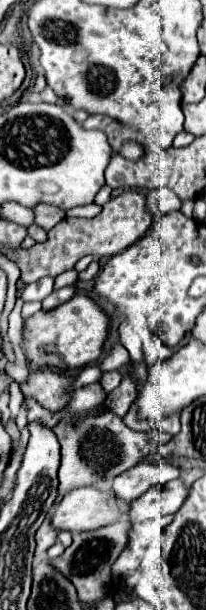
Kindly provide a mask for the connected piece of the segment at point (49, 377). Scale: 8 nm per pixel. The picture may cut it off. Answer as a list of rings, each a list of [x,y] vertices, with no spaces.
[[[36,370],[30,374],[28,384],[20,386],[26,396],[32,396],[38,404],[48,408],[50,412],[60,412],[66,402],[70,400],[70,394],[66,392],[66,386],[72,384],[74,378],[66,374],[56,374],[56,370]]]

